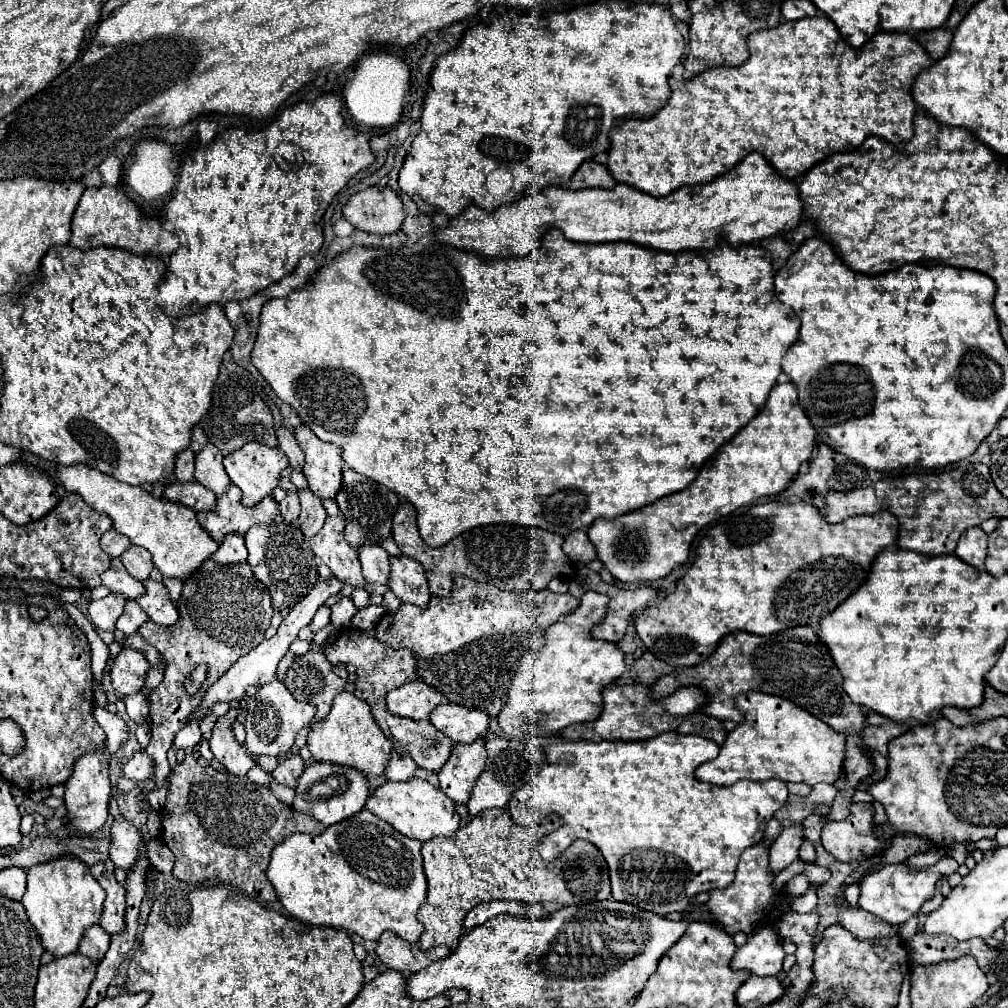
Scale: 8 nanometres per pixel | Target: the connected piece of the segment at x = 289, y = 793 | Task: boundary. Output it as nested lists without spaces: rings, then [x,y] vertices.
[[[272,781],[270,789],[273,793],[273,795],[279,799],[280,801],[292,805],[293,799],[295,797],[295,791],[292,788],[278,785],[275,781]]]

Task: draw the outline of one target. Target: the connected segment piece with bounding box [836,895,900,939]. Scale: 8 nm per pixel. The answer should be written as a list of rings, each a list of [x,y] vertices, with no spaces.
[[[838,895],[836,903],[840,907],[842,927],[846,927],[856,937],[862,937],[862,939],[880,939],[880,937],[888,937],[888,935],[900,937],[898,927],[888,927],[888,923],[880,923],[880,919],[876,919],[874,915],[862,911],[862,909],[844,907],[842,895]]]

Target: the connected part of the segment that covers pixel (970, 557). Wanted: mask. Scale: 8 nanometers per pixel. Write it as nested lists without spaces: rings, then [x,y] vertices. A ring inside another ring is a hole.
[[[970,527],[968,531],[962,533],[958,547],[956,547],[956,557],[964,559],[964,563],[984,569],[984,559],[986,559],[986,541],[988,535],[982,531],[982,527]]]

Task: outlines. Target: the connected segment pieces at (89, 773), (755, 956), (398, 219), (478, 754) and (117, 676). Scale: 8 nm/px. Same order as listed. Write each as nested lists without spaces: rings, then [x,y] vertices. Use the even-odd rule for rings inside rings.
[[[102,747],[102,749],[92,749],[92,751],[84,753],[76,761],[76,767],[74,767],[70,779],[64,783],[64,789],[66,789],[64,801],[66,801],[66,809],[68,809],[68,817],[70,817],[70,827],[84,831],[88,835],[102,829],[102,825],[108,817],[108,801],[112,795],[112,787],[110,787],[110,779],[108,779],[108,751]]]
[[[762,927],[752,937],[748,937],[748,943],[740,947],[732,961],[732,969],[744,969],[758,977],[776,975],[782,971],[784,951],[782,951],[782,939],[774,929]]]
[[[368,187],[354,193],[342,213],[354,227],[376,235],[392,235],[400,231],[406,217],[402,199],[390,187]]]
[[[478,737],[470,745],[454,745],[450,759],[438,773],[440,789],[454,799],[454,803],[466,803],[474,781],[482,773],[486,763],[484,739]]]
[[[124,649],[114,659],[114,665],[110,671],[112,687],[120,695],[134,695],[142,689],[146,673],[148,673],[148,659],[144,659],[140,651]]]

